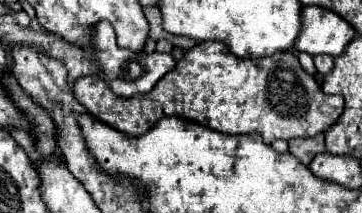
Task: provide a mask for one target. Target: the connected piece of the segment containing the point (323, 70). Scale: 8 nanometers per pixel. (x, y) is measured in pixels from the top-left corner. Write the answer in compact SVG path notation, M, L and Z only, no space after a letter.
M317 55L315 57L315 67L317 67L317 73L325 77L333 69L333 57L331 55Z

